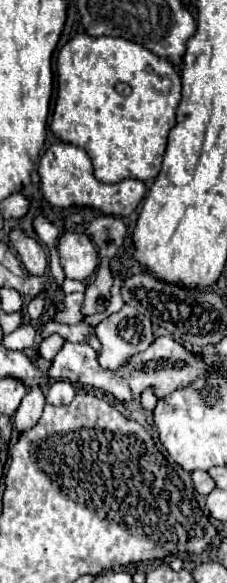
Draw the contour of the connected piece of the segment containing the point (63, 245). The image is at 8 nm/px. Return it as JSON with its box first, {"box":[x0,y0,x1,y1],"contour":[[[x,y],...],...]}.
{"box":[58,234,98,282],"contour":[[[62,234],[58,240],[60,264],[64,268],[66,278],[84,282],[96,272],[98,252],[92,240],[84,234]]]}

